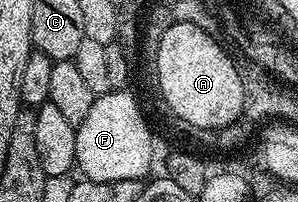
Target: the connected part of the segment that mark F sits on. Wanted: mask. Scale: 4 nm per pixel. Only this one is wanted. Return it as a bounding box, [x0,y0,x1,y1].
[75,90,155,182]

